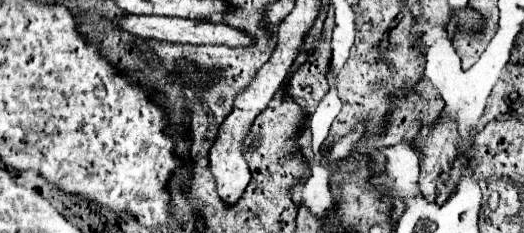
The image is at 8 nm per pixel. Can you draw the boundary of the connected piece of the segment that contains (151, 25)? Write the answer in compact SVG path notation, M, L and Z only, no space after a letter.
M126 16L120 20L120 28L128 30L140 38L186 42L186 44L224 44L224 46L248 46L254 36L246 30L232 28L228 24L214 24L210 20L188 20L188 18L166 18L166 16Z

